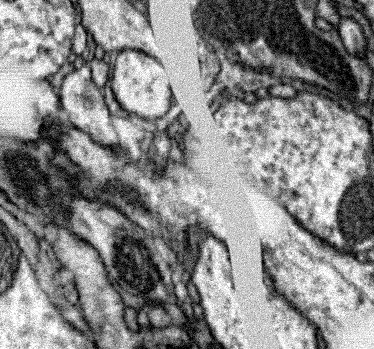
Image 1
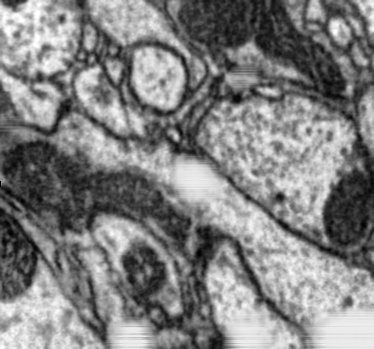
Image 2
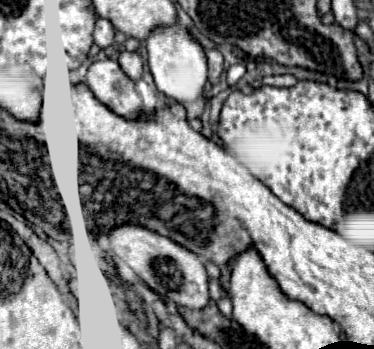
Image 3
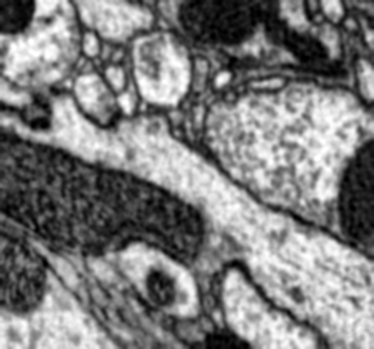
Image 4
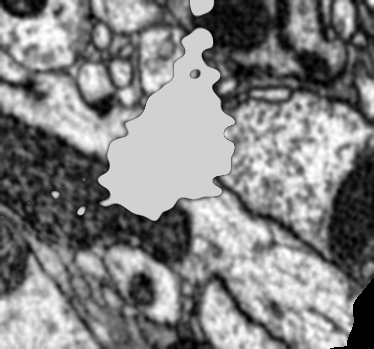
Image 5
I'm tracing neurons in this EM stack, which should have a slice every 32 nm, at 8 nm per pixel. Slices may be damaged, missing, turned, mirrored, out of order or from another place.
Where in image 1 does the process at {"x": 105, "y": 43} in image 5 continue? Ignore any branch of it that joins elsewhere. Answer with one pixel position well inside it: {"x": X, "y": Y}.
{"x": 80, "y": 44}

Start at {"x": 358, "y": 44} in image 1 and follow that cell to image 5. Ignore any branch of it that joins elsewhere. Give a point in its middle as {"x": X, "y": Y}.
{"x": 345, "y": 14}

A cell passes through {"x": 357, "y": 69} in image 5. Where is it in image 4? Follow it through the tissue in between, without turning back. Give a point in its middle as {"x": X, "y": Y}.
{"x": 366, "y": 71}

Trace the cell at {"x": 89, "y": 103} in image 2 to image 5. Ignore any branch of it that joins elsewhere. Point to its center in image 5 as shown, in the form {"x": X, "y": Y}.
{"x": 93, "y": 79}

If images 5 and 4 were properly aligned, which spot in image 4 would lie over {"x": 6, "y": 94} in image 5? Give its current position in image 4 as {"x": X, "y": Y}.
{"x": 4, "y": 113}

